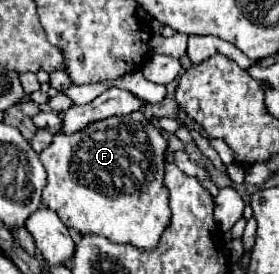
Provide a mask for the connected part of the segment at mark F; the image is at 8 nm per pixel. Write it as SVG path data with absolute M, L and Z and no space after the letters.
M140 111L90 123L72 135L56 133L54 141L40 153L40 161L48 173L42 203L56 211L68 229L78 233L104 235L114 243L130 243L138 249L154 249L170 221L168 193L162 185L164 151L166 139Z

